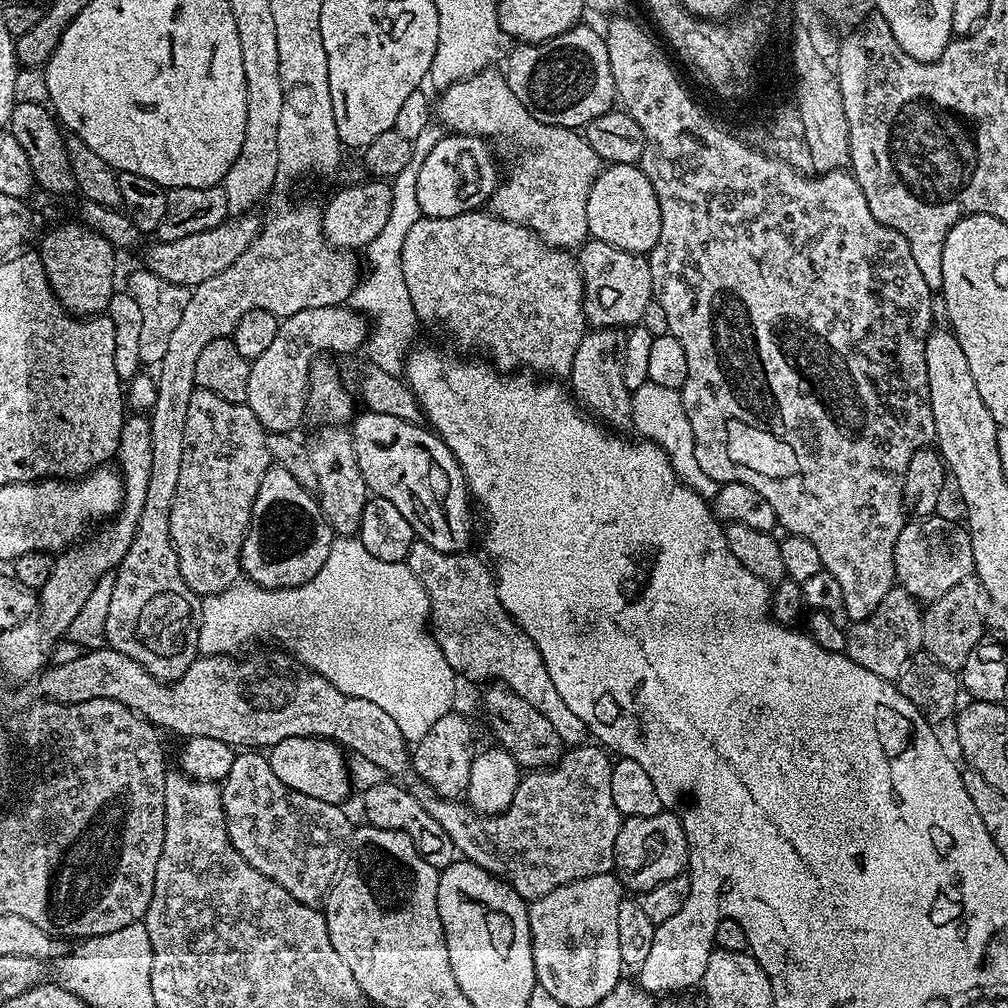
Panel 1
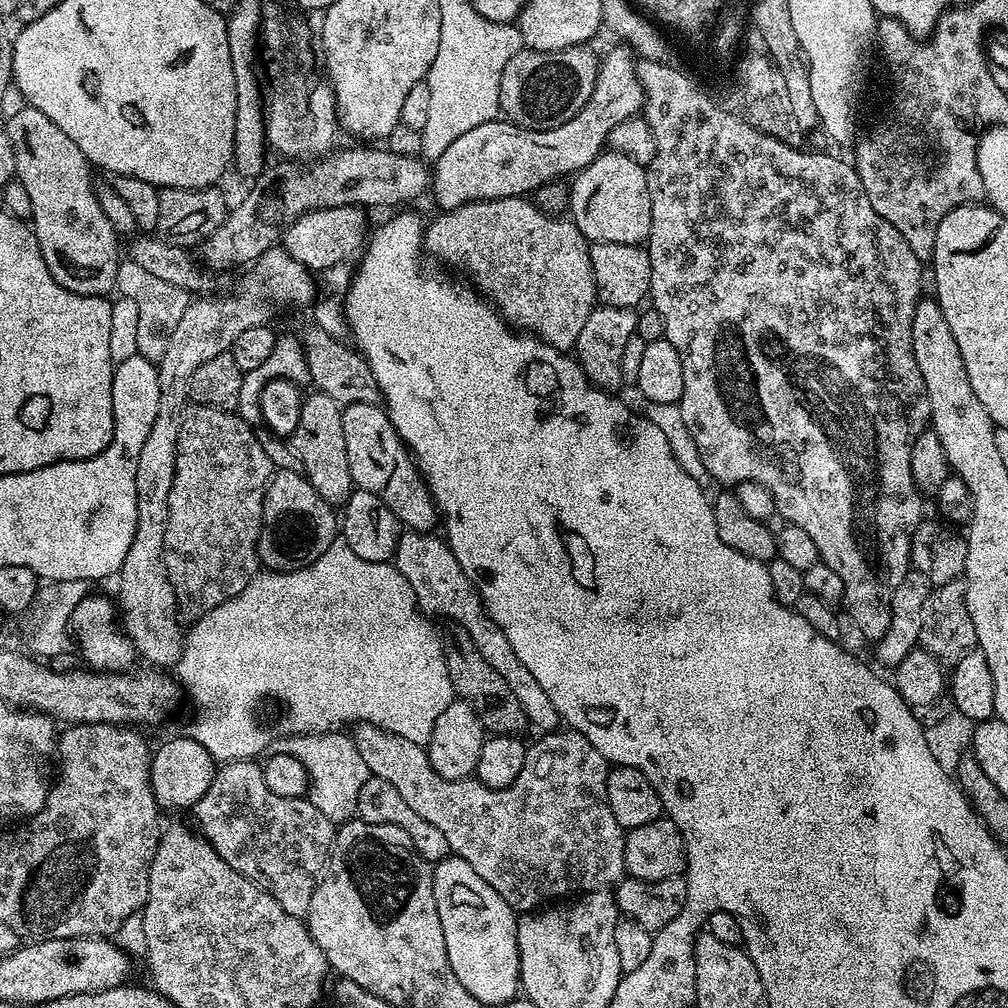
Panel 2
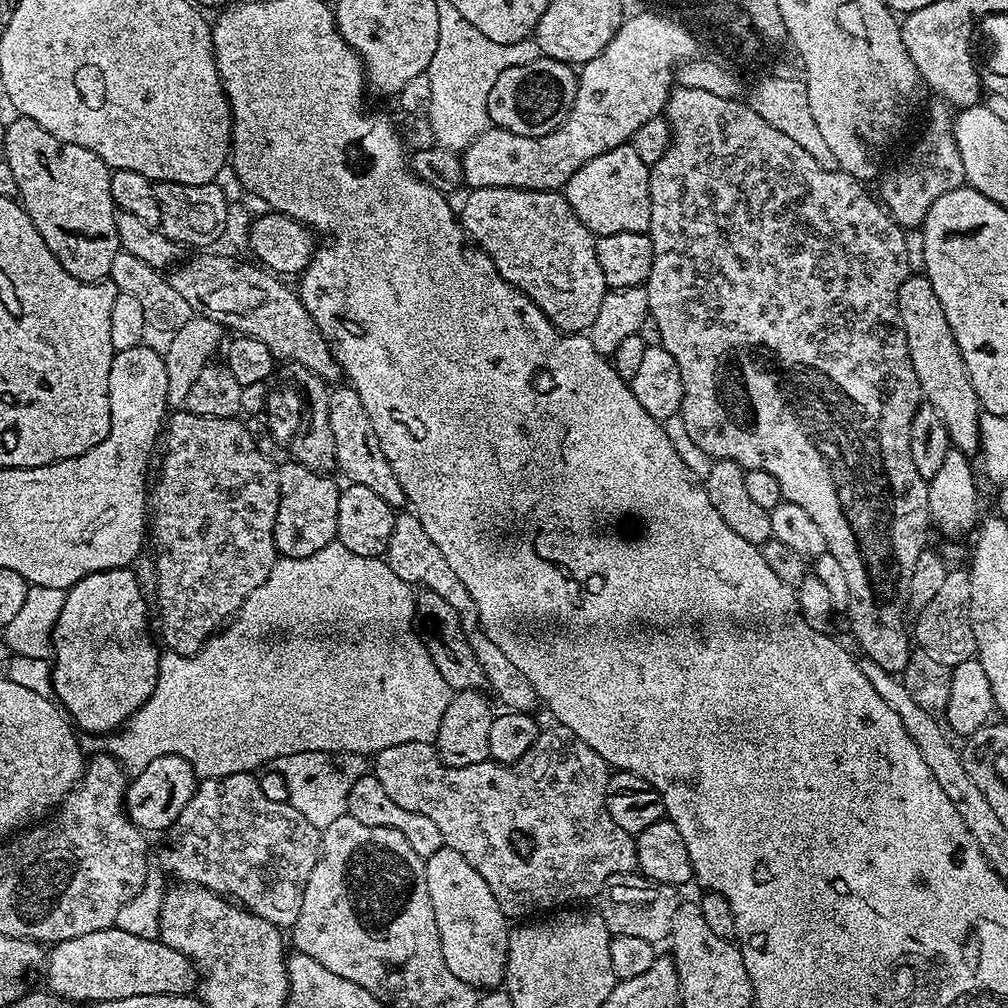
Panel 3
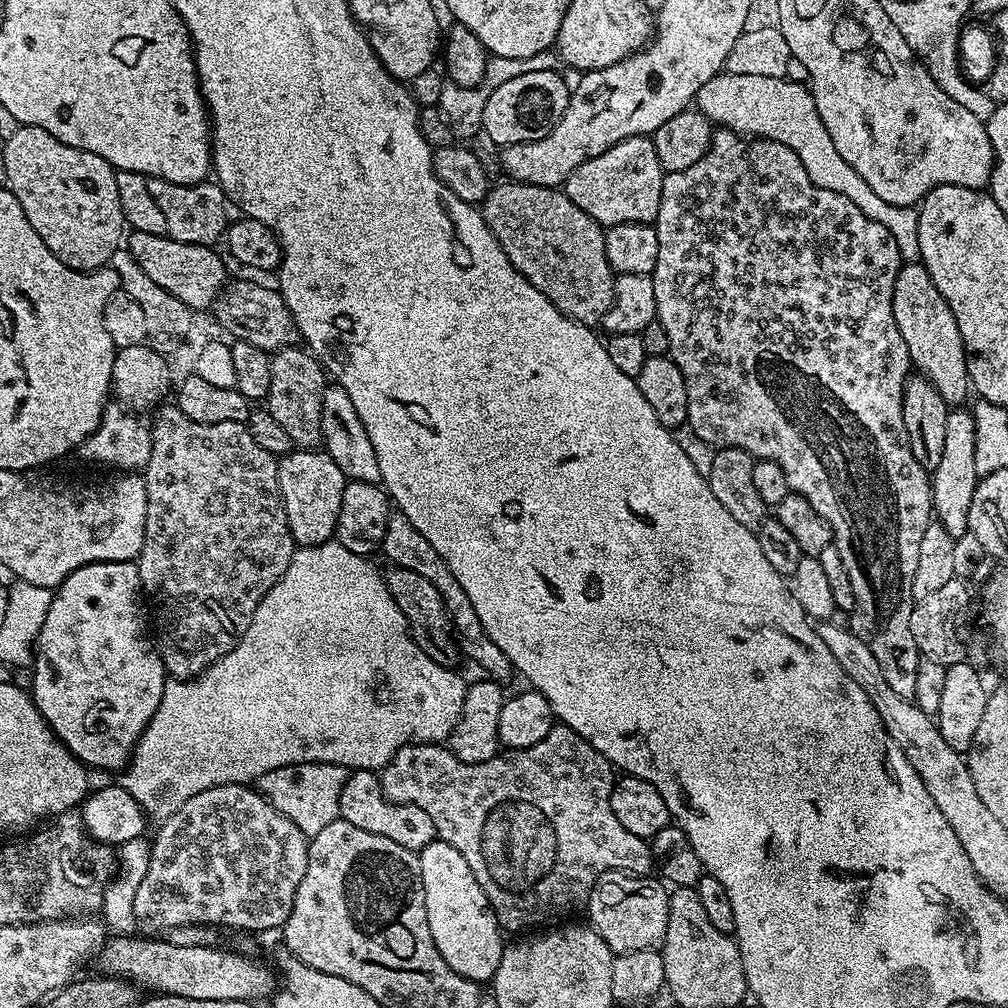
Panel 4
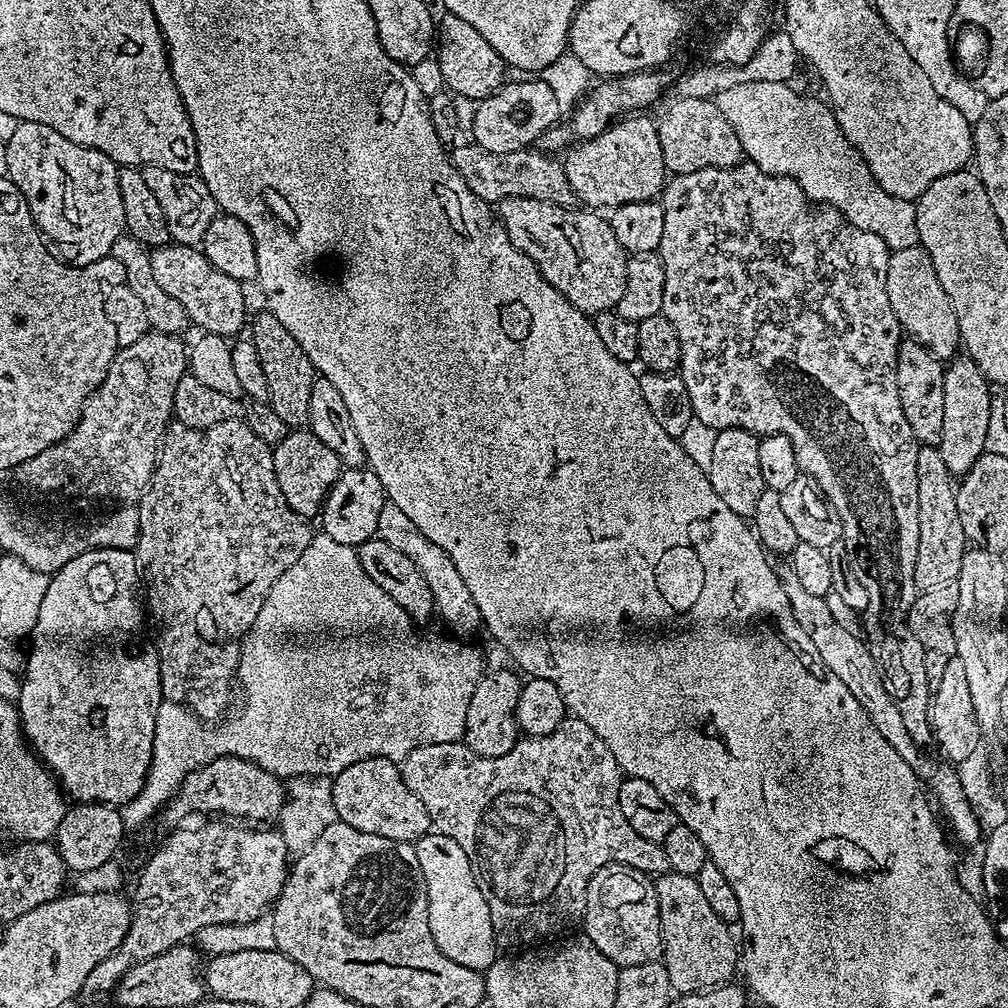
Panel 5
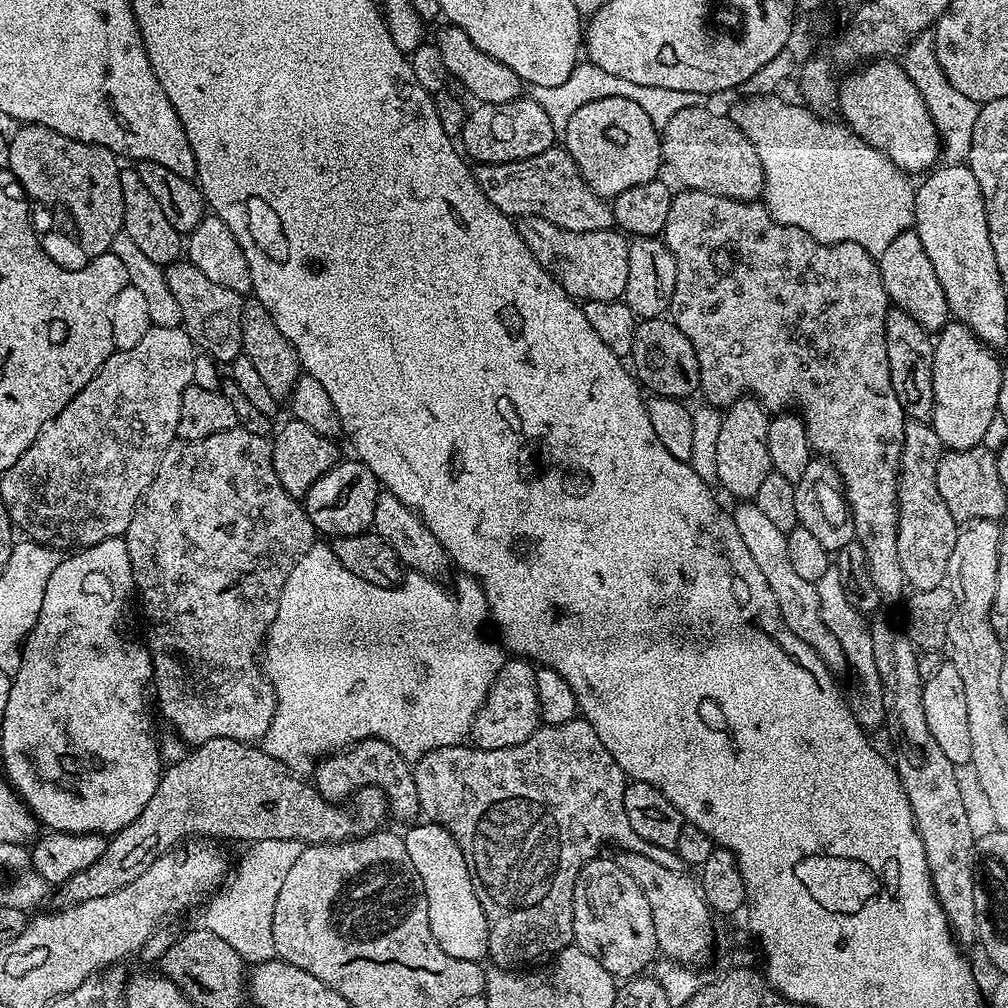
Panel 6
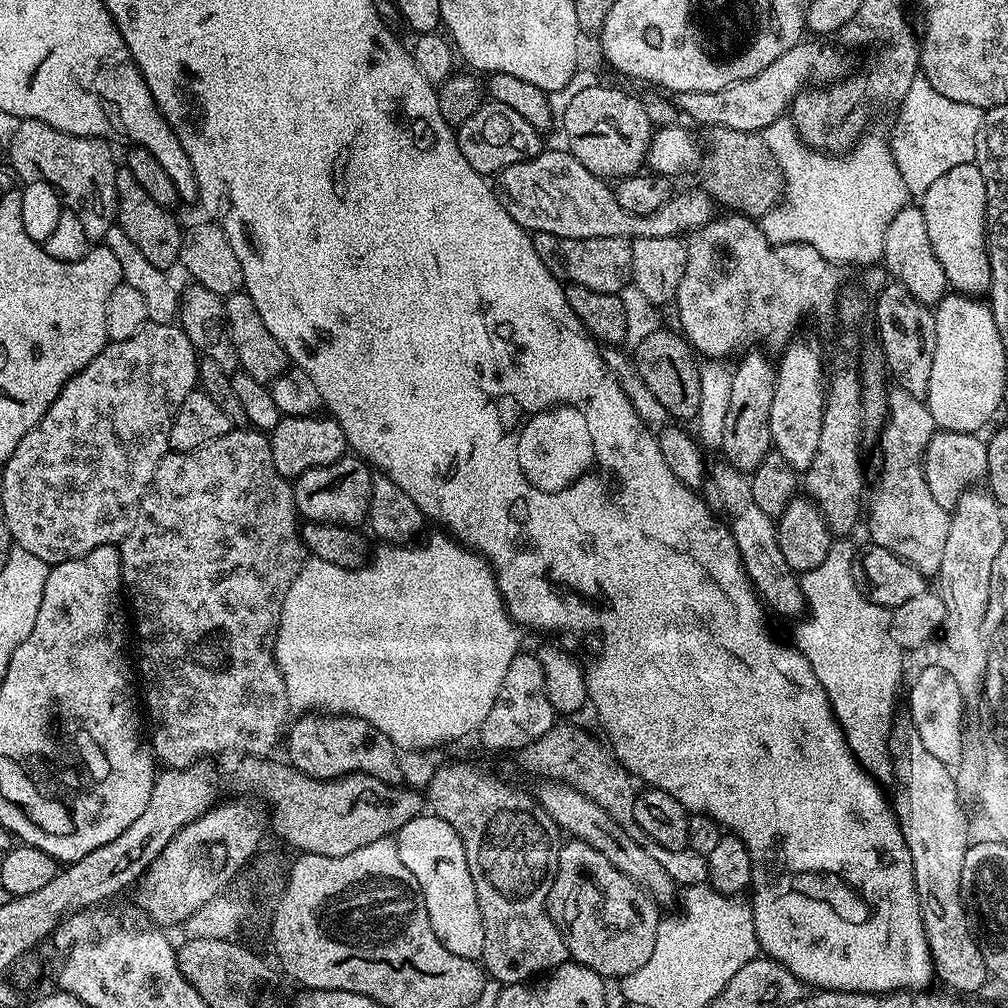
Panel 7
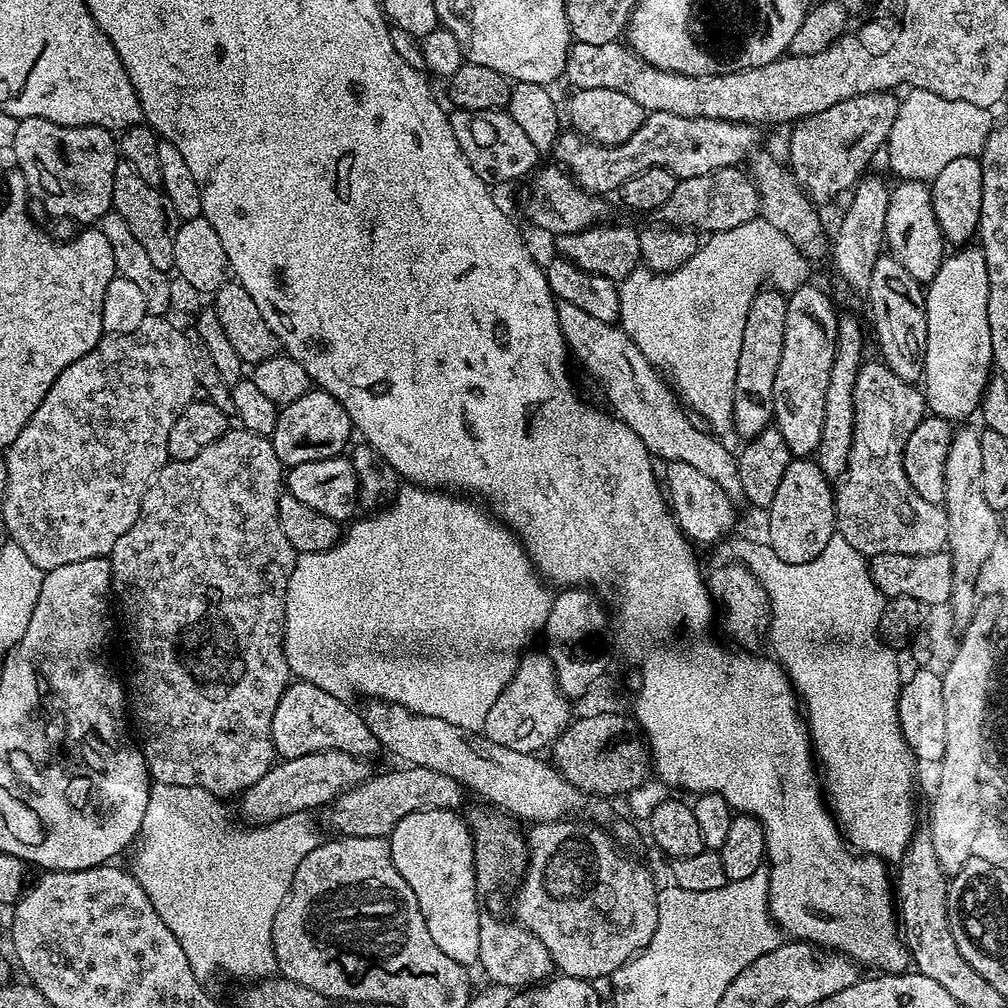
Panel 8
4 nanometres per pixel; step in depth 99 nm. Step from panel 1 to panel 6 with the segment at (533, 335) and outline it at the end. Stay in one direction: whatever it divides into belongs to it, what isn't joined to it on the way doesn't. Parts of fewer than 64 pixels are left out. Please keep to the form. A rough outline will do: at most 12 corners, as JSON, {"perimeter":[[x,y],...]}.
{"perimeter":[[515,225],[530,254],[580,302],[619,300],[630,274],[619,230]]}

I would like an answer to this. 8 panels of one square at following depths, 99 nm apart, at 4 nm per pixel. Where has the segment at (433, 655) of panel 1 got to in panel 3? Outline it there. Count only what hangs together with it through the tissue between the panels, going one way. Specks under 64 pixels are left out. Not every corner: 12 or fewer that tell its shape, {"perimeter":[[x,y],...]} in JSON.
{"perimeter":[[277,559],[107,751],[197,777],[435,741],[413,585]]}

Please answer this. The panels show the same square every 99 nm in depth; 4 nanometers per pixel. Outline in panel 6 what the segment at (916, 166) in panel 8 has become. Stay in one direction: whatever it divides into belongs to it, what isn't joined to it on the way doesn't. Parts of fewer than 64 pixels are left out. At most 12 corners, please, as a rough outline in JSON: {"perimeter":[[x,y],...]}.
{"perimeter":[[921,34],[902,67],[940,132],[943,159],[965,163],[980,105],[954,90]]}

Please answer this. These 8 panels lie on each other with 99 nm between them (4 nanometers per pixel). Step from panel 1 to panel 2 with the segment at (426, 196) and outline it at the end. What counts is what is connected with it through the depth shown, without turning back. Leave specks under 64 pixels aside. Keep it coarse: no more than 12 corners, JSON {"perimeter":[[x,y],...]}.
{"perimeter":[[634,53],[602,56],[570,122],[497,118],[430,168],[447,210],[581,172],[644,107]]}

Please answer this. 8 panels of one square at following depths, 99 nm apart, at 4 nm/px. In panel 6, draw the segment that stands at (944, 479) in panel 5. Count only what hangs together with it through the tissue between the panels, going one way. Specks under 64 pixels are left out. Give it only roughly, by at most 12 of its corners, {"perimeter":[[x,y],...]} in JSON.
{"perimeter":[[905,423],[898,558],[917,592],[947,581],[958,522],[938,494],[944,444]]}

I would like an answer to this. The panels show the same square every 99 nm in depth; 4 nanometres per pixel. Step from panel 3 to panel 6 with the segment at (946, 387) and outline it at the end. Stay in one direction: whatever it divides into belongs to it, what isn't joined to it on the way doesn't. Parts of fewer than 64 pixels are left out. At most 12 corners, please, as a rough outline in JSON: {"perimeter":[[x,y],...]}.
{"perimeter":[[914,230],[878,258],[889,301],[930,334],[946,294]]}

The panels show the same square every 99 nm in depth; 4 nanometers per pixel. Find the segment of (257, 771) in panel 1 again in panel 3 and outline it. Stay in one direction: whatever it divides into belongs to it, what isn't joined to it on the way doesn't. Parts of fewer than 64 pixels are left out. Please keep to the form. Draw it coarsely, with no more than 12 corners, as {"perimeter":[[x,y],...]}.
{"perimeter":[[253,773],[199,781],[162,867],[291,929],[321,829]]}

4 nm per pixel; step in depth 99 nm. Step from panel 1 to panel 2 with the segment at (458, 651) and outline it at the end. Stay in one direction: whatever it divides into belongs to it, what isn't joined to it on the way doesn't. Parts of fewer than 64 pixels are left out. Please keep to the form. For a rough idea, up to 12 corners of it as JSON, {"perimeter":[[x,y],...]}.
{"perimeter":[[401,531],[394,563],[416,605],[449,616],[506,678],[529,725],[562,718],[488,619],[447,540]]}

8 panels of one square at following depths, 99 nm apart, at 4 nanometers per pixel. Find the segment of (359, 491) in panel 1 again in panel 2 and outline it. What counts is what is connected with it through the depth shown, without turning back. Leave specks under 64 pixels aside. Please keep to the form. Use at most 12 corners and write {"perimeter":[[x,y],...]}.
{"perimeter":[[303,397],[290,445],[301,472],[330,505],[354,491],[342,408]]}

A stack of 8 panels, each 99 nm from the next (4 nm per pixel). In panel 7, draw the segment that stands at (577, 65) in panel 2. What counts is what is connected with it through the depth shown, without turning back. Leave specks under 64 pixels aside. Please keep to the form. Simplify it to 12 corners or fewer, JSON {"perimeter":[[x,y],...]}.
{"perimeter":[[484,103],[455,133],[481,174],[542,151],[541,133],[517,110]]}

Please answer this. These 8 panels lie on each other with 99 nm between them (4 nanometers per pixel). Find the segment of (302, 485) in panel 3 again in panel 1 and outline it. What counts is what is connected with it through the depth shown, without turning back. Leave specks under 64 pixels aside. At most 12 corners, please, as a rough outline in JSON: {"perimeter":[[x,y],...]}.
{"perimeter":[[266,470],[240,555],[263,588],[302,586],[330,558],[319,499]]}

